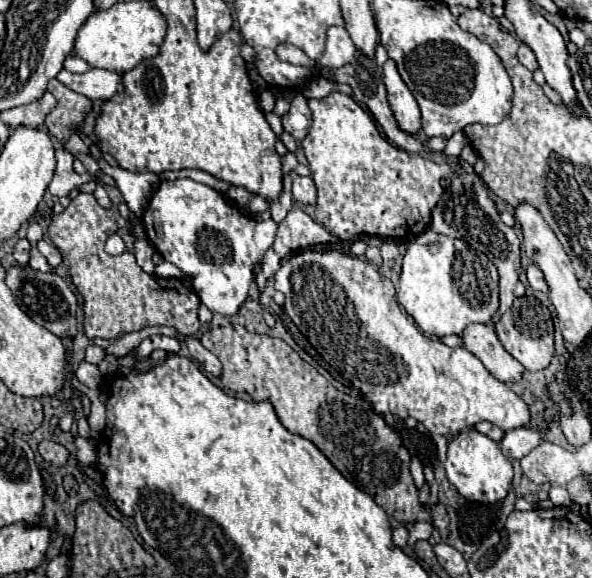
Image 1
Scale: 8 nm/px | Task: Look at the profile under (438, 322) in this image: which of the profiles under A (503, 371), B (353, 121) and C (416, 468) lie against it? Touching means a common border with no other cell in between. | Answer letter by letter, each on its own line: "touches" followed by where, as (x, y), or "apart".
A: touches (474, 322)
B: touches (417, 235)
C: apart

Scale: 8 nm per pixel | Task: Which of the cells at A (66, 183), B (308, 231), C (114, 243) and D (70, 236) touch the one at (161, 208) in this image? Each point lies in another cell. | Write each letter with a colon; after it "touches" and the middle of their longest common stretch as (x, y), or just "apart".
A: apart
B: touches (272, 244)
C: apart
D: touches (197, 295)

